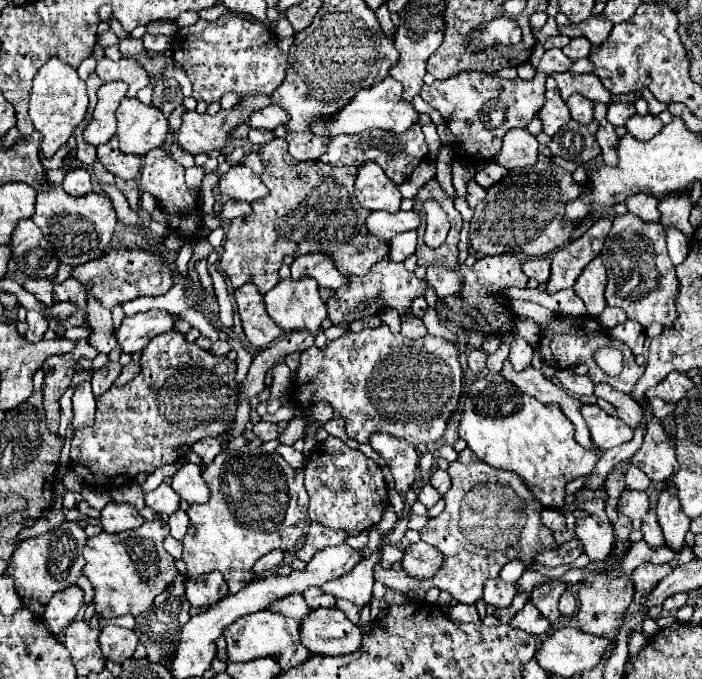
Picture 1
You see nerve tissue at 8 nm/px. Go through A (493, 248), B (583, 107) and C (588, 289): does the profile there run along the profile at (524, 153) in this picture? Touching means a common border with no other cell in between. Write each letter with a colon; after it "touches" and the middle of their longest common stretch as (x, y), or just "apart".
A: touches (522, 167)
B: apart
C: apart

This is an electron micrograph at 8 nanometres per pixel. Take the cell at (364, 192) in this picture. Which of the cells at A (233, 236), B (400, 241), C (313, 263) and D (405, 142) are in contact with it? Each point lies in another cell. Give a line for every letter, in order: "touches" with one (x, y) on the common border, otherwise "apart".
A: touches (355, 192)
B: apart
C: apart
D: touches (381, 169)

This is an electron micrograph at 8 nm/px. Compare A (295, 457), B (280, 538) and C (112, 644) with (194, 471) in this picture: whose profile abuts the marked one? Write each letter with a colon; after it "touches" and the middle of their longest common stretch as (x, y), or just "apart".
A: apart
B: touches (207, 487)
C: apart

